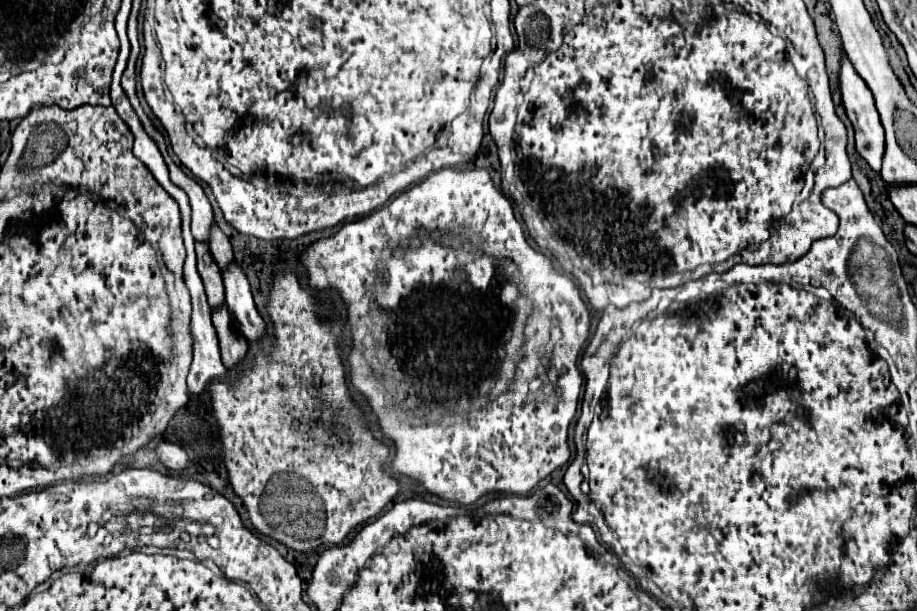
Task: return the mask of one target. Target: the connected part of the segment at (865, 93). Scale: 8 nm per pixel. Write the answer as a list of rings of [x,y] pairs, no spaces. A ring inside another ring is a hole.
[[[843,54],[841,60],[841,96],[843,96],[843,106],[847,110],[847,116],[855,128],[855,142],[857,142],[857,152],[867,160],[867,164],[871,166],[871,170],[879,172],[881,170],[881,160],[883,160],[883,152],[885,152],[885,132],[883,126],[879,122],[879,114],[877,108],[873,104],[873,94],[869,92],[869,88],[863,84],[863,80],[857,76],[855,68],[851,66],[849,58]]]

